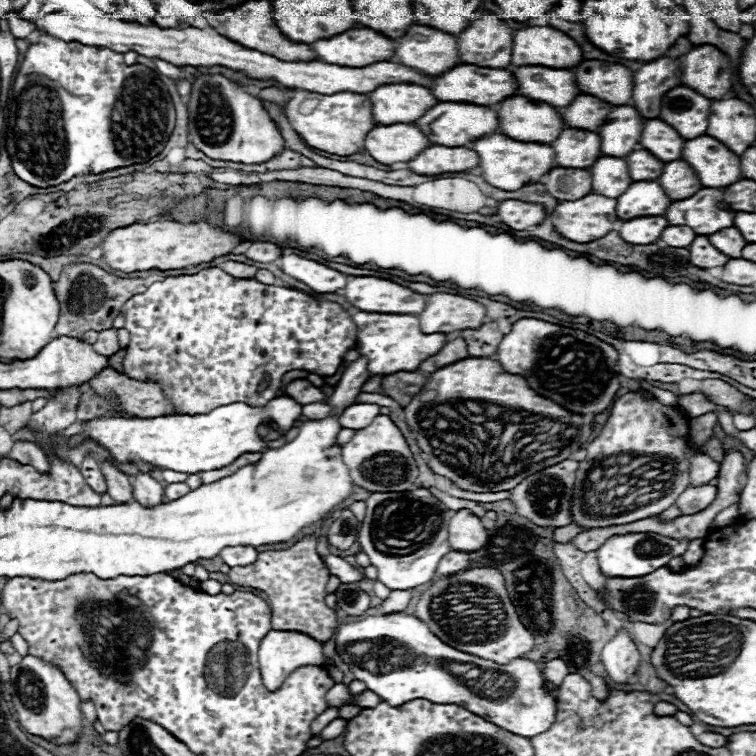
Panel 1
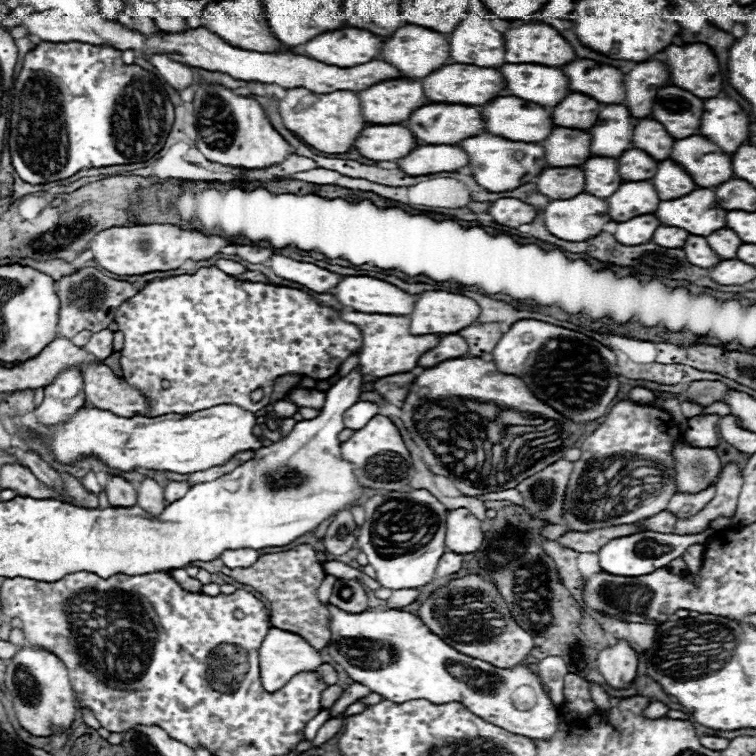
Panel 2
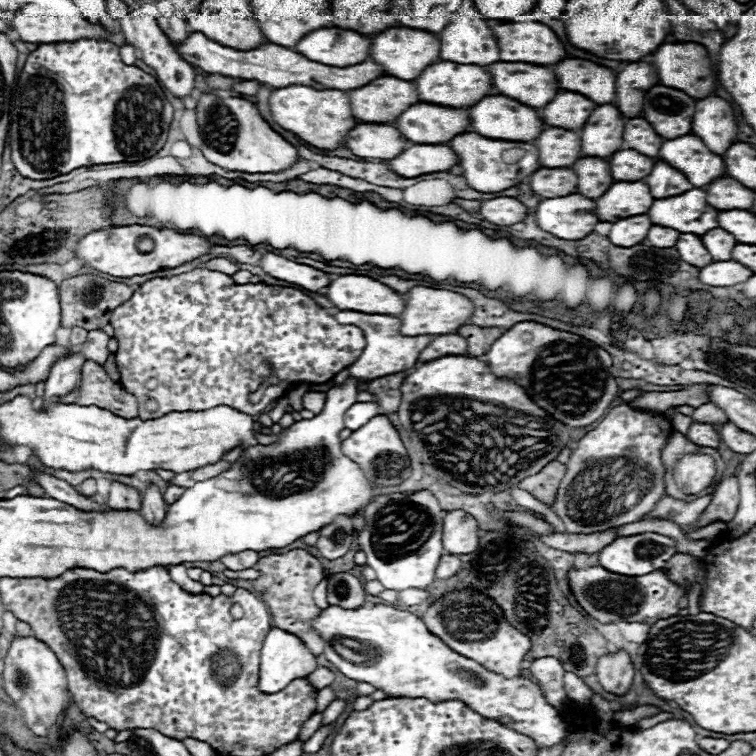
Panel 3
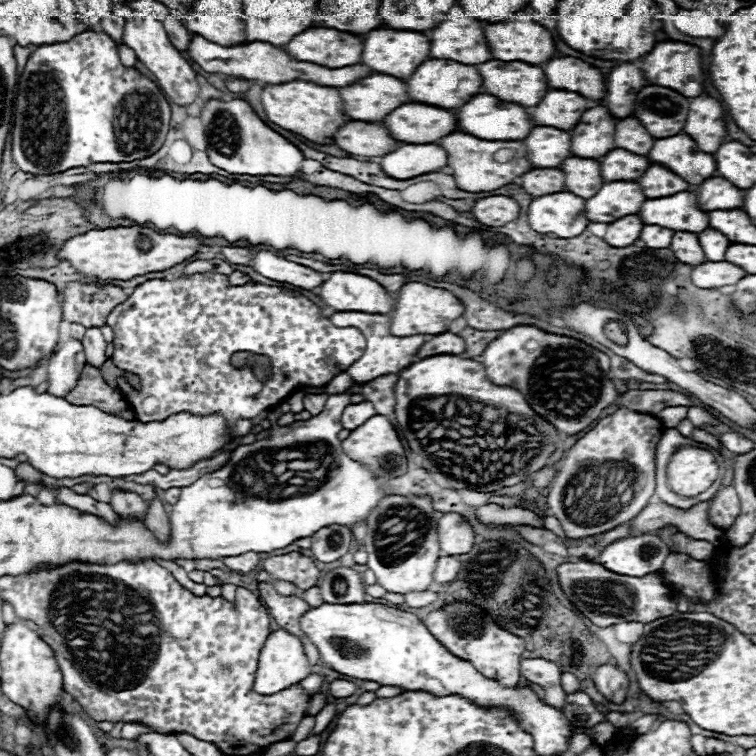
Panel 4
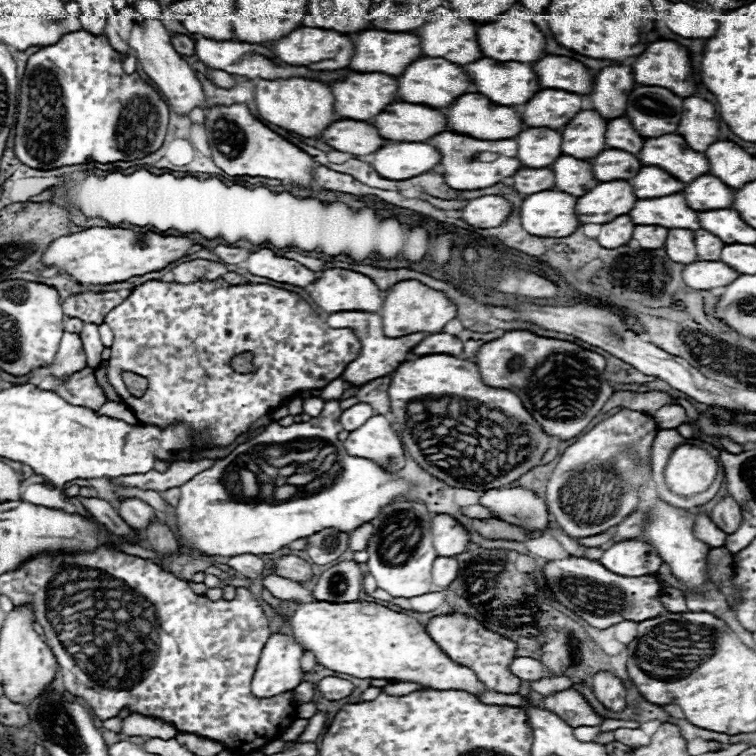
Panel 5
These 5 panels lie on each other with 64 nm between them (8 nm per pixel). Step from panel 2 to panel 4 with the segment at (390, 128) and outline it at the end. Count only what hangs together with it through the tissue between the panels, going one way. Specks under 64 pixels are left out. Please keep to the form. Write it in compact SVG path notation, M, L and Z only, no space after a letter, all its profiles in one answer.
M352 120L336 132L334 144L346 150L348 154L372 158L372 156L386 156L386 152L394 152L394 148L398 148L398 144L402 142L398 142L380 124Z

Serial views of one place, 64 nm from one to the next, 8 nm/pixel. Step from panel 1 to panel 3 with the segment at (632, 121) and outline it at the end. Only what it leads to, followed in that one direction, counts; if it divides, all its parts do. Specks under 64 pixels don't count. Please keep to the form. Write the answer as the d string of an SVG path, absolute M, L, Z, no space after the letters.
M612 104L598 106L582 128L582 154L584 156L612 156L624 148L626 118Z

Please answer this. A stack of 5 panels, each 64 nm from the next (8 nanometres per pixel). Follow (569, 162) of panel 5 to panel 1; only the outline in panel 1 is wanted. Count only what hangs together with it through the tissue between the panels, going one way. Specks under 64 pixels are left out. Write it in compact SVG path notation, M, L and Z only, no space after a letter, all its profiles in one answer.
M602 156L588 170L592 174L592 190L602 196L620 196L634 182L628 174L628 164L622 158Z

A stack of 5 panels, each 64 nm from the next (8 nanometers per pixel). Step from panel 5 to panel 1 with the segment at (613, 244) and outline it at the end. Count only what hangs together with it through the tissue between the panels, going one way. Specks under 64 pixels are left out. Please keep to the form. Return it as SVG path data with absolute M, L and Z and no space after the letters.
M640 216L626 220L620 228L620 236L628 244L654 244L668 226L664 216Z

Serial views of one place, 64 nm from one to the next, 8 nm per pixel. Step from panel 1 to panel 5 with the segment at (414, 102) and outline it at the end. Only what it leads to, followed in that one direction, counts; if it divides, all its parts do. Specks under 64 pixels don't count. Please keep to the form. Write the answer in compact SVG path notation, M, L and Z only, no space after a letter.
M380 72L348 74L342 82L330 84L330 90L336 98L334 110L350 120L372 120L386 104L400 100L396 78Z

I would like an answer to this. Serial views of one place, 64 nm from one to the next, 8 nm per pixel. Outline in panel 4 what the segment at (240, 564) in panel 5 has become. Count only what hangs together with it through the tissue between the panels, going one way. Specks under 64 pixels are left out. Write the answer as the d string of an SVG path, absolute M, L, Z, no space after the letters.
M246 552L246 554L240 554L240 556L226 556L222 562L232 572L252 572L258 566L260 556L256 552Z

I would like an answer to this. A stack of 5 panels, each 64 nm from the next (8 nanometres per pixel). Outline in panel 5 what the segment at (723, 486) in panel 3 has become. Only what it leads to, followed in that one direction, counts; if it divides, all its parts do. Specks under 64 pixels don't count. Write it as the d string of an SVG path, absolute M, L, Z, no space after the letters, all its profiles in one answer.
M728 494L724 496L710 512L710 518L712 522L724 530L726 534L732 534L738 526L740 526L740 520L742 520L742 514L740 514L740 506L736 504L736 500Z

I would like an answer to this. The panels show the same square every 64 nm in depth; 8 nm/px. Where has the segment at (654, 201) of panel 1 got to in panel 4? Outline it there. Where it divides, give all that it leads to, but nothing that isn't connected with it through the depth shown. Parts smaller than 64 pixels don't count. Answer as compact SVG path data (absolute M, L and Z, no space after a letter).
M606 182L600 192L586 200L586 216L592 222L614 222L622 216L630 216L642 208L648 198L636 182Z

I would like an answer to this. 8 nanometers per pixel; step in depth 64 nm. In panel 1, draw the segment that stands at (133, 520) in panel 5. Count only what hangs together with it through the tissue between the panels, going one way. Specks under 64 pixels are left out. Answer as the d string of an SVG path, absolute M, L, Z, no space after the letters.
M110 460L102 462L102 474L108 482L108 494L116 500L116 504L126 504L132 500L132 484L128 474L120 472L118 466Z

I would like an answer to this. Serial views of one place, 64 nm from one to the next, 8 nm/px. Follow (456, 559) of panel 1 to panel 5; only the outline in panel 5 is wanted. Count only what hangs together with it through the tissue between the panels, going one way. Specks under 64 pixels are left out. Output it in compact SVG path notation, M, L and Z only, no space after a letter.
M436 558L434 560L434 566L432 566L432 584L438 588L438 590L444 590L448 588L454 578L458 574L458 560L456 558Z

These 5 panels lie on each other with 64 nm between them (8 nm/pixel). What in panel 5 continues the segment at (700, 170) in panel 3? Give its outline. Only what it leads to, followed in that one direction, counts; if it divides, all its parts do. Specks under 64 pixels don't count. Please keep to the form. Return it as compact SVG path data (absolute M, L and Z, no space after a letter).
M678 134L648 138L642 152L636 156L642 166L658 166L686 184L698 176L710 174L708 158L702 152L690 150L684 138Z

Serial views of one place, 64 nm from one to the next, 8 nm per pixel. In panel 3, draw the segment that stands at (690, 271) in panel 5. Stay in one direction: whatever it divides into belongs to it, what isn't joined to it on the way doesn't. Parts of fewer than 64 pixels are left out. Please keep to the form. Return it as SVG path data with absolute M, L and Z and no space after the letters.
M724 260L724 262L712 262L704 268L700 268L700 282L710 286L734 286L746 282L754 272L746 268L744 264L736 260Z

